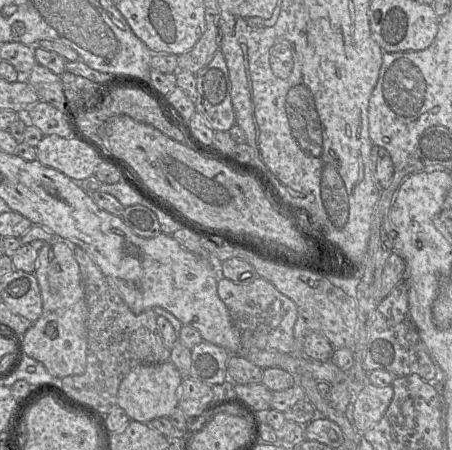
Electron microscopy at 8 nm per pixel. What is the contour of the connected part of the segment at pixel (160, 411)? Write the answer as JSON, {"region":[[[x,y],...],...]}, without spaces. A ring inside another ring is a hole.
{"region":[[[169,360],[160,364],[142,364],[133,368],[121,381],[117,393],[117,406],[122,408],[130,420],[149,423],[159,417],[169,417],[178,406],[179,390],[183,378],[177,368]]]}

